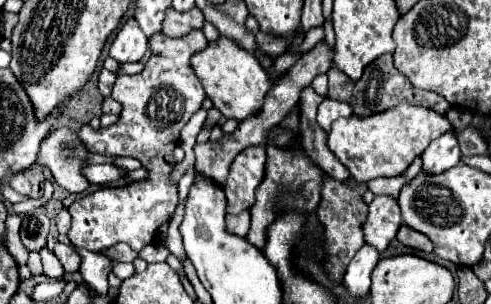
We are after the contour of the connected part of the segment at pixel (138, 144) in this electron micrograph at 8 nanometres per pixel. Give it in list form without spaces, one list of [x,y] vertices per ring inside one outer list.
[[[194,30],[194,32],[190,32],[188,36],[182,36],[182,38],[168,38],[164,34],[152,36],[150,38],[152,56],[146,62],[146,68],[140,74],[134,74],[134,76],[120,74],[116,78],[114,86],[112,86],[112,100],[122,104],[122,112],[118,116],[118,122],[112,124],[110,128],[100,128],[100,130],[92,130],[88,126],[80,128],[80,134],[78,134],[80,142],[86,148],[90,148],[92,154],[98,152],[98,154],[107,156],[136,158],[142,163],[143,168],[148,170],[148,178],[138,180],[134,184],[128,184],[124,188],[98,190],[94,194],[74,202],[68,208],[68,212],[72,216],[72,226],[70,226],[70,232],[68,232],[68,238],[70,238],[72,246],[86,248],[90,252],[104,252],[106,248],[110,248],[110,246],[114,246],[118,242],[124,242],[132,250],[140,252],[140,248],[144,248],[146,244],[156,242],[154,236],[158,234],[158,228],[172,218],[172,214],[174,214],[179,202],[178,186],[172,180],[172,172],[174,172],[174,168],[178,164],[174,158],[174,148],[178,146],[180,130],[190,120],[190,116],[196,110],[200,110],[200,106],[202,106],[202,102],[206,98],[206,92],[204,92],[200,80],[192,72],[190,56],[200,52],[200,50],[204,50],[206,46],[208,46],[208,40],[198,30]]]

